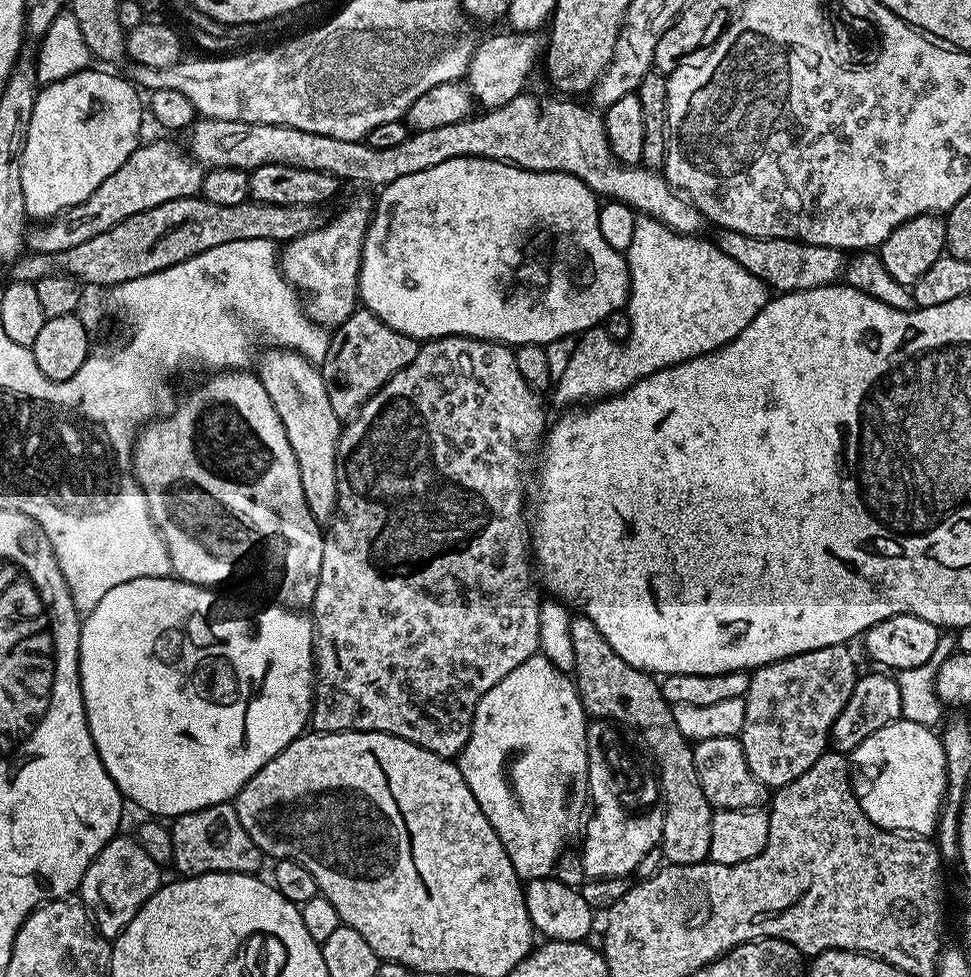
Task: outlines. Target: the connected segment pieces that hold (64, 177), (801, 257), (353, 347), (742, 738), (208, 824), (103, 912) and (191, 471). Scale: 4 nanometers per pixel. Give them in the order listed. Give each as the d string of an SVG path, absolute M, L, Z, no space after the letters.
M89 66L83 72L70 74L70 78L62 78L53 84L45 84L37 91L34 114L30 114L30 130L26 134L26 146L22 150L22 194L24 195L25 217L44 216L40 218L51 218L59 216L67 208L73 208L86 202L86 198L90 198L90 194L94 194L94 190L98 190L98 186L102 186L102 182L106 182L106 178L110 178L110 174L114 174L114 170L118 170L118 166L122 166L122 162L126 162L126 158L130 158L130 154L134 154L134 150L141 143L140 119L145 119L146 112L142 107L142 96L136 85L132 83L131 79L124 77L123 80L122 77L115 76L112 73L115 71L100 70L104 72L95 72L94 68Z
M720 230L715 234L717 236L714 236L714 242L722 250L722 254L730 254L730 258L734 258L734 262L738 262L742 270L750 270L754 278L780 294L837 283L846 267L845 253L839 248L814 246L790 238L760 238L727 230Z
M367 310L352 312L350 318L346 318L346 322L339 325L331 333L328 349L326 350L326 358L319 365L320 373L324 375L324 381L326 382L326 394L330 394L330 406L334 409L334 414L338 414L342 418L355 416L360 407L385 382L390 378L394 378L394 374L398 374L398 370L402 370L406 366L410 366L410 362L414 362L420 345L421 341L414 339L413 336L398 334L398 330L386 326L386 322L378 319L373 312Z
M848 644L822 646L818 650L767 664L751 673L748 693L743 697L746 722L738 739L754 778L758 778L765 788L775 790L794 782L794 778L798 778L798 774L806 774L806 770L810 770L810 766L814 766L814 762L818 762L820 755L829 747L834 722L842 706L846 706L850 694L854 694L858 679L856 660L850 649Z
M235 803L215 804L197 812L187 812L171 821L172 863L181 877L201 876L211 872L241 872L256 874L266 863L266 857L260 847L242 830L238 822Z
M124 835L113 836L112 841L92 859L78 889L79 899L83 900L85 908L88 909L96 925L96 931L109 942L115 941L120 931L132 921L134 914L138 914L138 910L158 891L162 883L161 865L156 864L154 858L146 854L146 850L142 850L142 846L135 838Z
M216 370L205 376L208 377L197 388L190 389L177 402L176 409L169 414L168 420L153 419L137 435L132 449L132 471L146 494L146 506L168 551L172 572L177 580L185 580L213 590L223 589L223 584L241 584L244 588L269 588L277 605L293 610L307 609L318 590L324 532L321 521L316 520L314 514L310 514L310 506L306 506L306 494L302 494L302 478L298 478L298 462L294 458L294 450L290 450L290 438L286 438L286 430L282 430L282 418L278 418L278 410L274 410L274 402L270 402L266 386L262 386L260 377L251 371Z

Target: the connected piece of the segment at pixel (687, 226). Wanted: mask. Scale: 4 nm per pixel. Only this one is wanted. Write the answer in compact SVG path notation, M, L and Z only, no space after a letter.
M521 94L513 98L510 103L502 105L500 108L489 108L481 111L479 114L473 114L467 120L459 120L450 126L434 126L434 130L422 130L421 132L413 131L406 138L406 142L402 142L399 146L389 146L386 150L374 150L366 142L358 140L343 140L342 138L330 138L326 134L310 134L306 130L294 130L290 126L274 126L273 124L247 124L246 122L226 122L225 120L205 120L203 118L197 119L196 123L190 129L192 137L188 140L187 151L190 153L193 160L197 164L203 166L205 169L210 168L242 168L251 170L262 166L263 164L285 164L286 166L294 166L302 170L318 170L325 172L331 176L335 176L337 181L344 182L344 180L353 180L356 184L376 184L375 186L383 186L390 182L398 182L398 178L406 178L406 174L418 174L418 170L430 170L430 166L439 166L442 162L450 162L450 158L462 158L463 156L477 156L478 158L486 158L487 160L501 160L507 164L517 164L519 168L525 168L531 172L561 172L562 174L570 174L574 178L578 178L584 185L588 187L590 192L595 192L597 197L607 198L609 201L616 201L618 203L628 204L637 213L654 218L658 222L662 222L667 228L672 228L676 232L685 234L700 234L706 221L704 215L699 212L692 201L685 198L677 189L673 188L659 171L645 168L643 166L632 167L629 164L621 164L616 160L614 154L611 152L610 142L607 141L606 130L604 129L603 115L595 107L589 106L587 103L575 104L575 99L572 98L556 98L560 100L539 100L536 96L528 96L528 94Z

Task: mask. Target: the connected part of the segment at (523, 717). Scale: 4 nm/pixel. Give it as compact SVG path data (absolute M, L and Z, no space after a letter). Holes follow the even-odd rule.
M543 654L526 658L522 666L510 670L510 674L506 674L506 678L502 678L502 682L498 682L498 686L494 686L478 702L472 719L472 733L458 757L460 773L466 778L478 806L482 806L482 814L486 814L490 826L494 826L521 881L553 875L552 867L564 848L568 783L575 776L584 778L588 775L590 741L587 722L573 677L567 672L560 672ZM502 740L512 742L514 748L522 748L522 760L516 766L516 780L502 780Z

